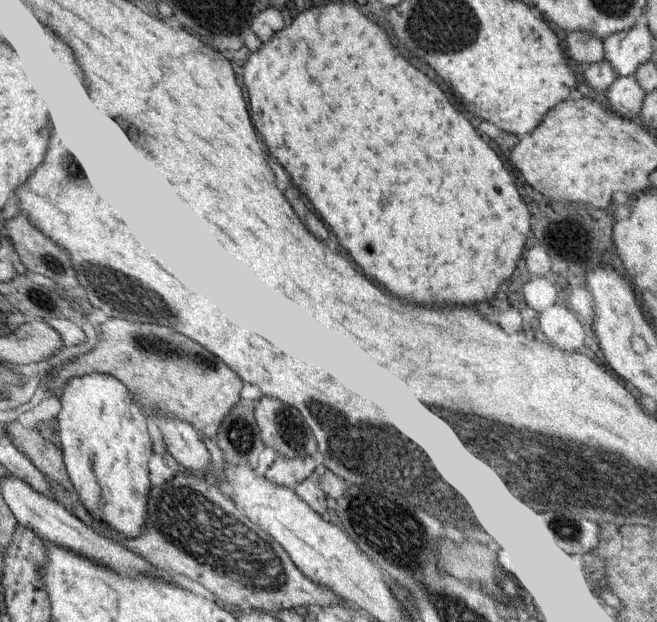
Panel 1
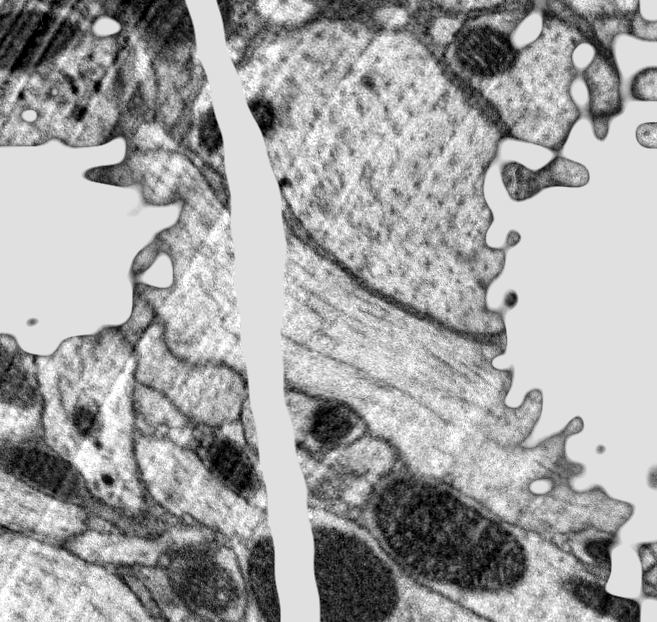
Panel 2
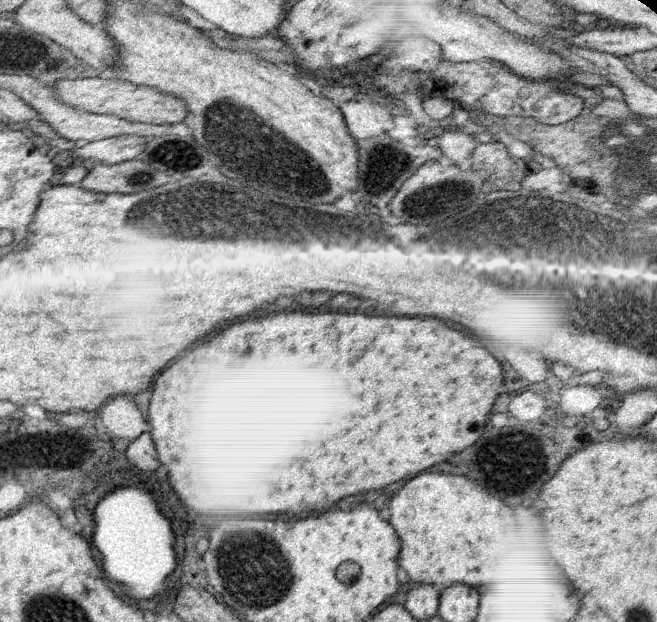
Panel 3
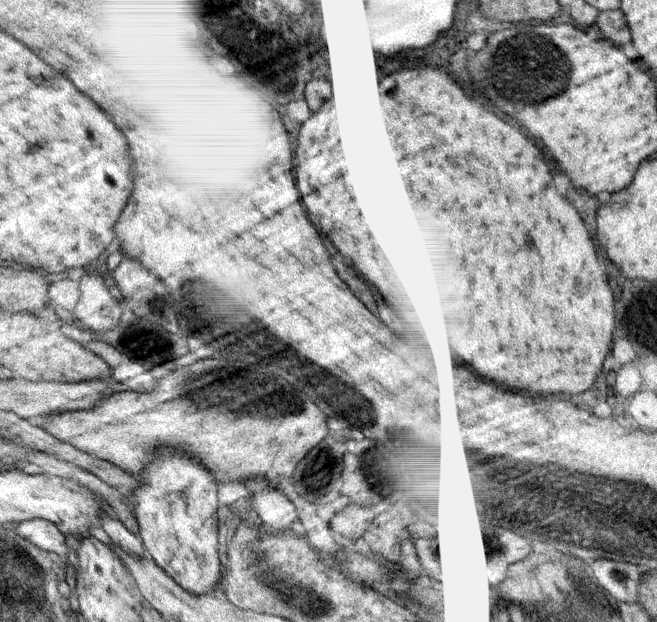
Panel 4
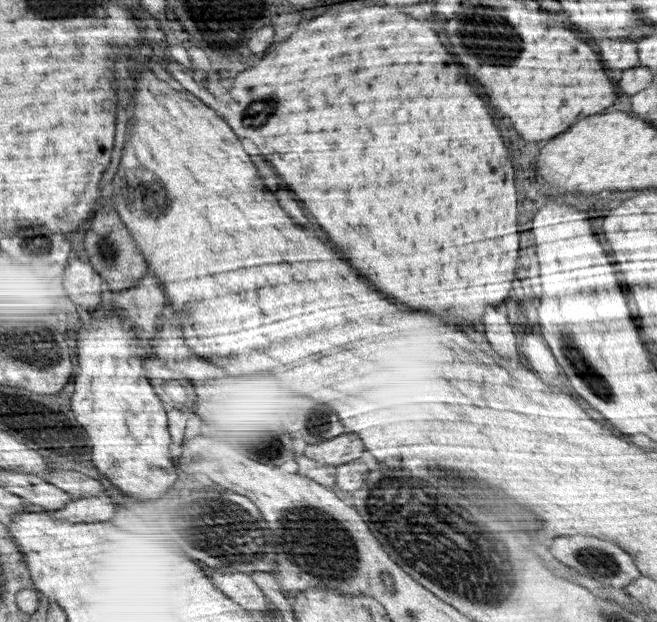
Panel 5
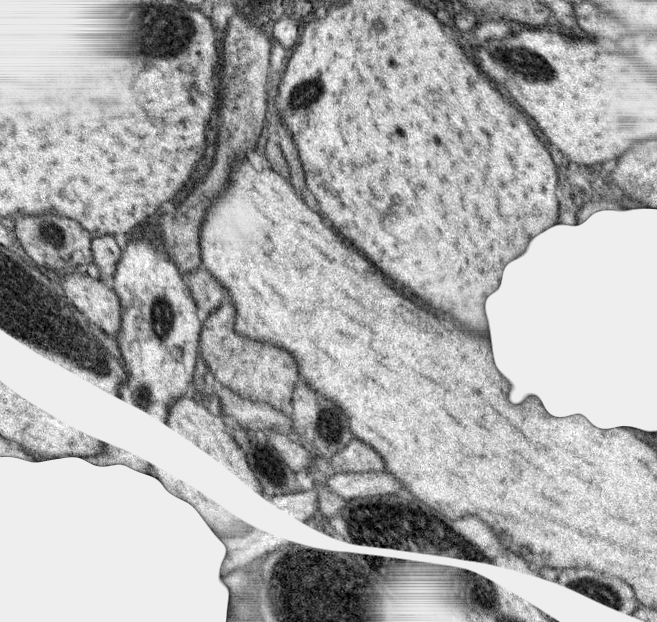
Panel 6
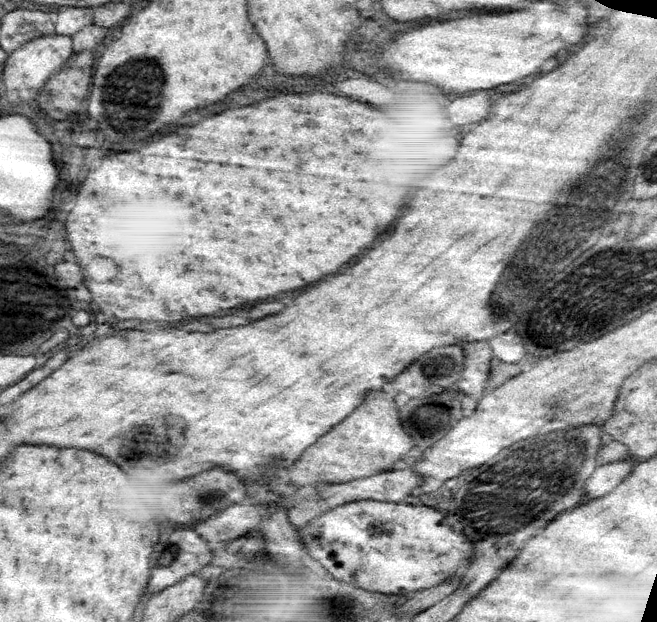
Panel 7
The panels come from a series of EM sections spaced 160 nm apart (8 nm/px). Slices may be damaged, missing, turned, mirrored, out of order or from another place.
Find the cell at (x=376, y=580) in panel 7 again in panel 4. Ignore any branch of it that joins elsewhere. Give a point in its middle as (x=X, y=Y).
(x=177, y=517)

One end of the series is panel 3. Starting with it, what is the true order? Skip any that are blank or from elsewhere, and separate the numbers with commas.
3, 4, 1, 7, 5, 2, 6

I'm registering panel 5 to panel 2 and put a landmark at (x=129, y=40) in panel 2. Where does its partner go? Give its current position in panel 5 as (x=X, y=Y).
(x=186, y=8)

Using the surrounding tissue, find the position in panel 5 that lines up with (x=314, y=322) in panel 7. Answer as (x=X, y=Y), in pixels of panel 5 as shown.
(x=313, y=301)

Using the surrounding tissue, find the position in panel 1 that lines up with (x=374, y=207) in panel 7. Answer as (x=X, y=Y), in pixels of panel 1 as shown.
(x=430, y=265)

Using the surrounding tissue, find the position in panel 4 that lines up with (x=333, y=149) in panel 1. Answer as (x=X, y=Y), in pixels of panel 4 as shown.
(x=423, y=192)

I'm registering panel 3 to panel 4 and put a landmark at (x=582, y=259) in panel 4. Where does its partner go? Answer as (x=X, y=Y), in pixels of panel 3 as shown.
(x=406, y=466)

